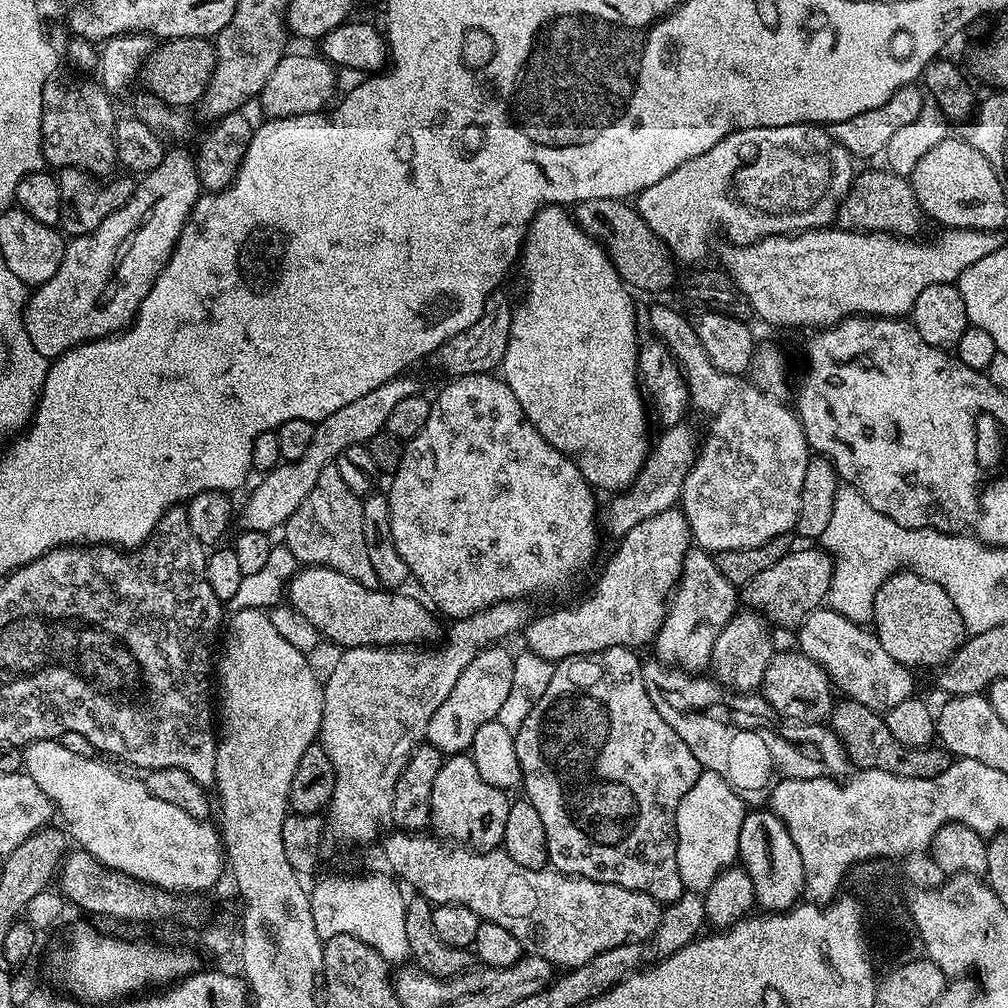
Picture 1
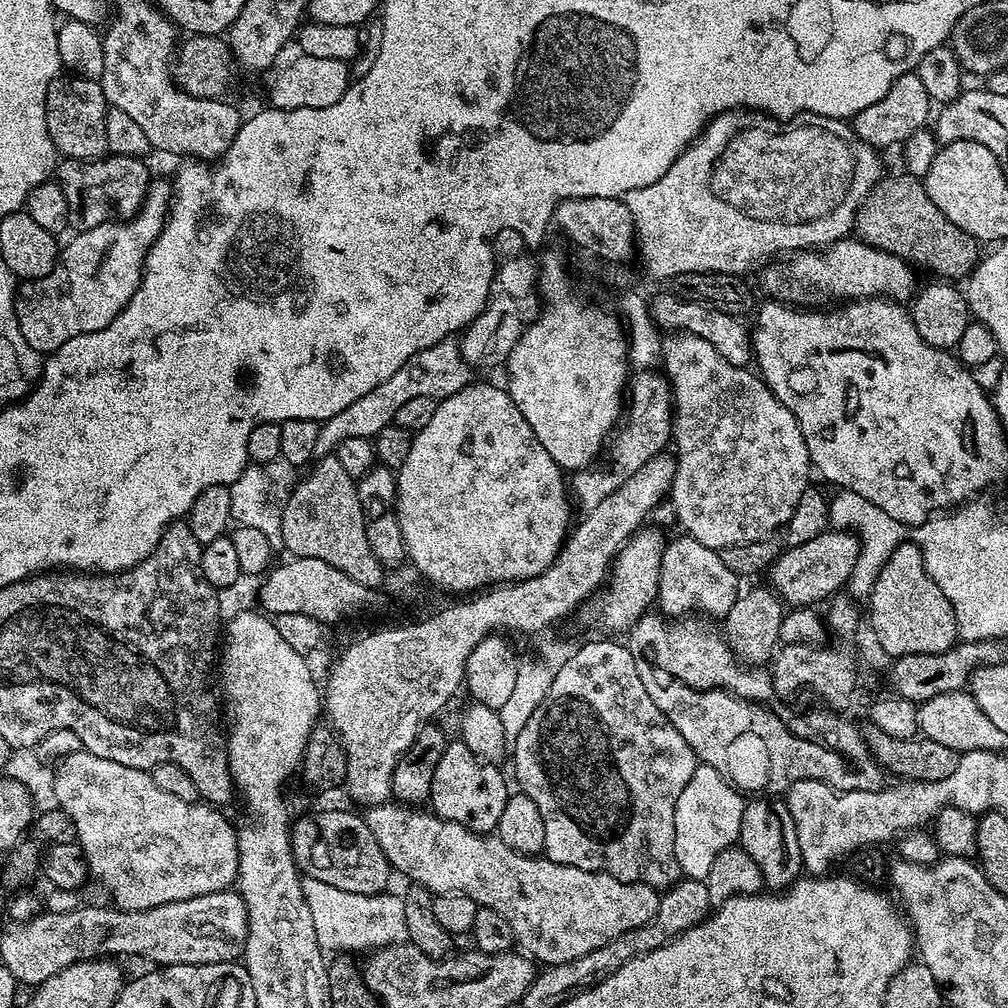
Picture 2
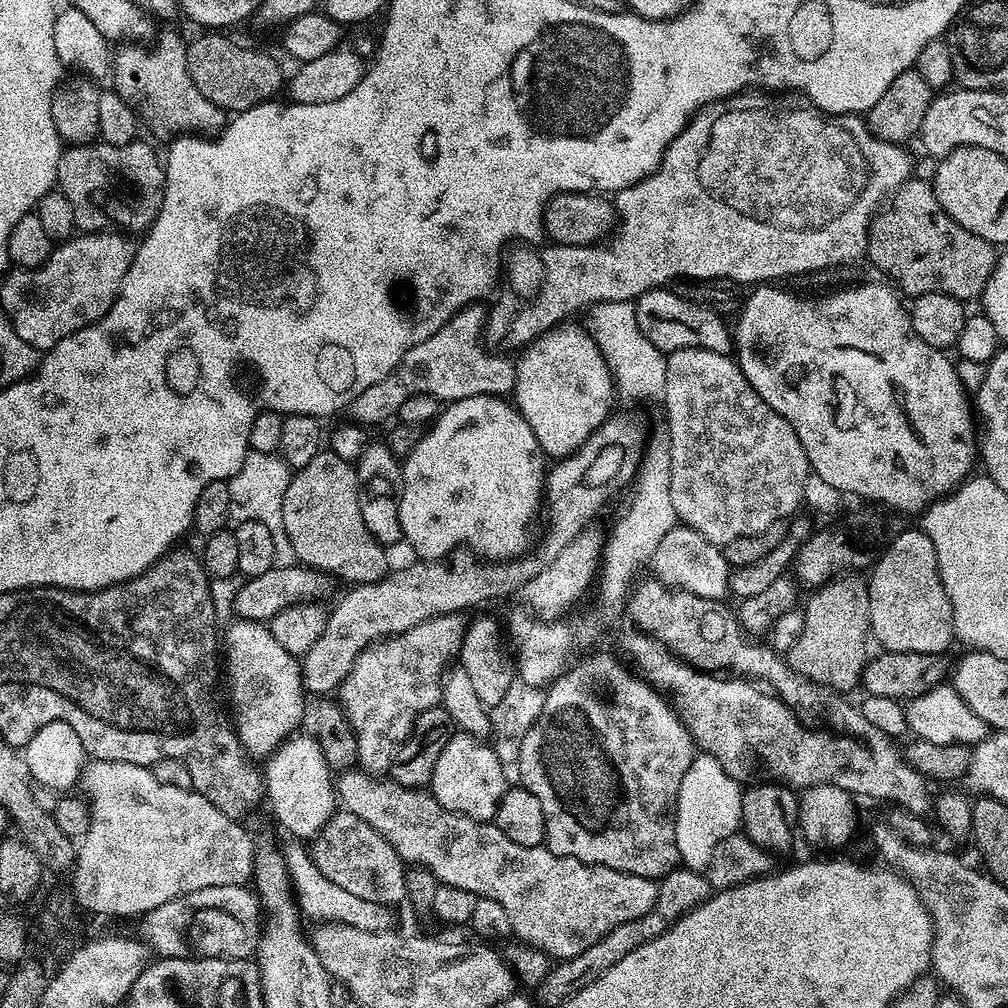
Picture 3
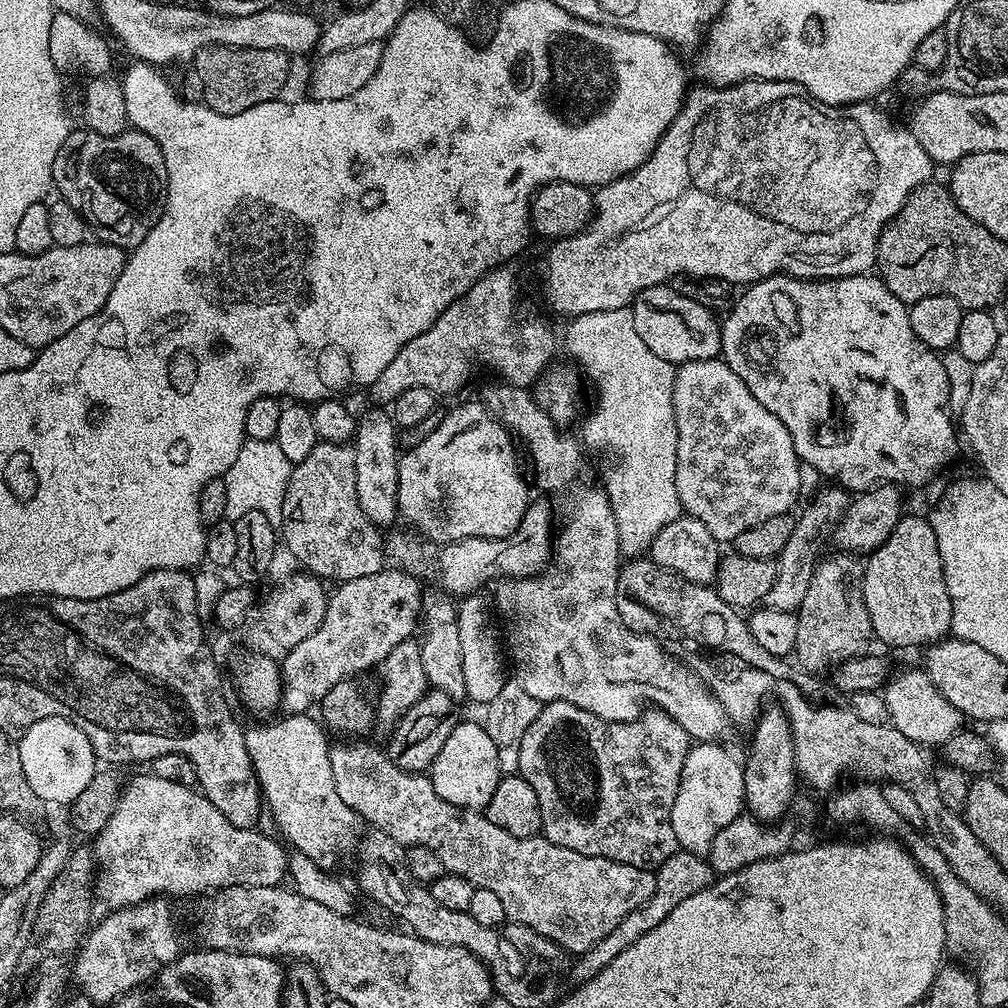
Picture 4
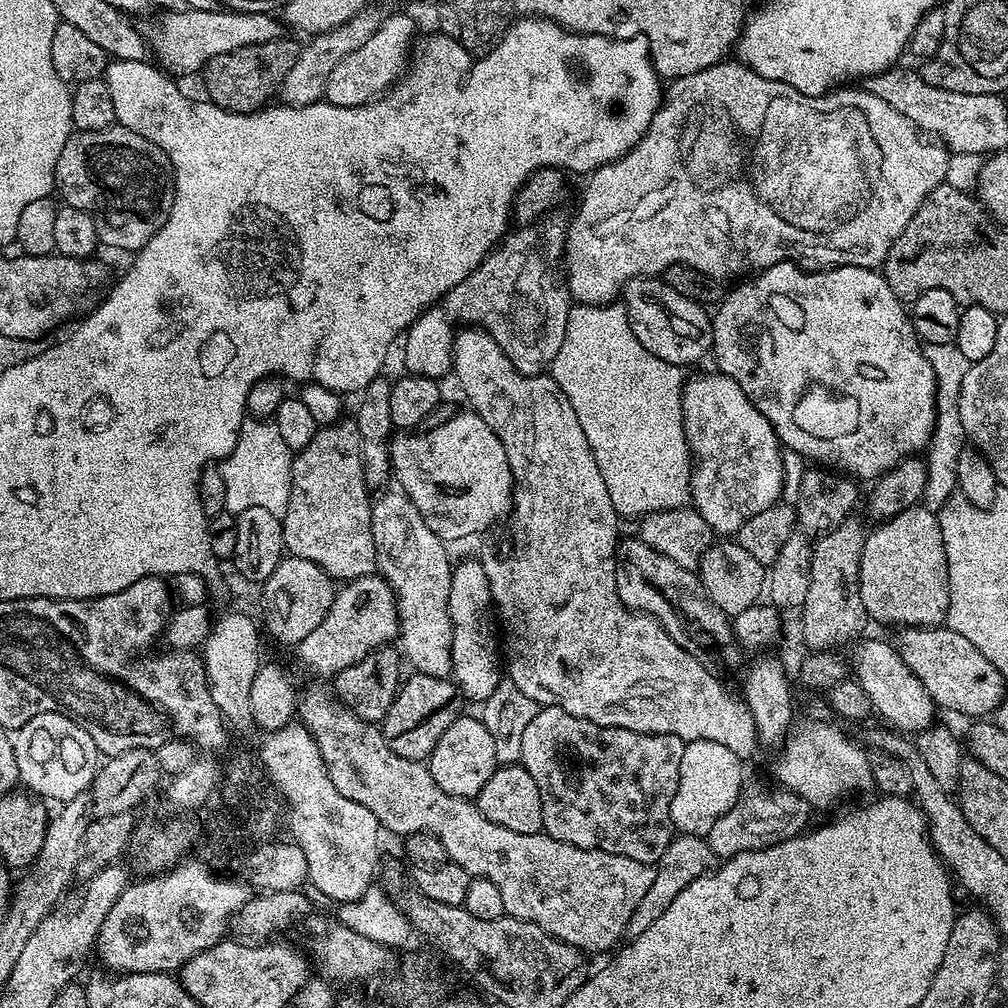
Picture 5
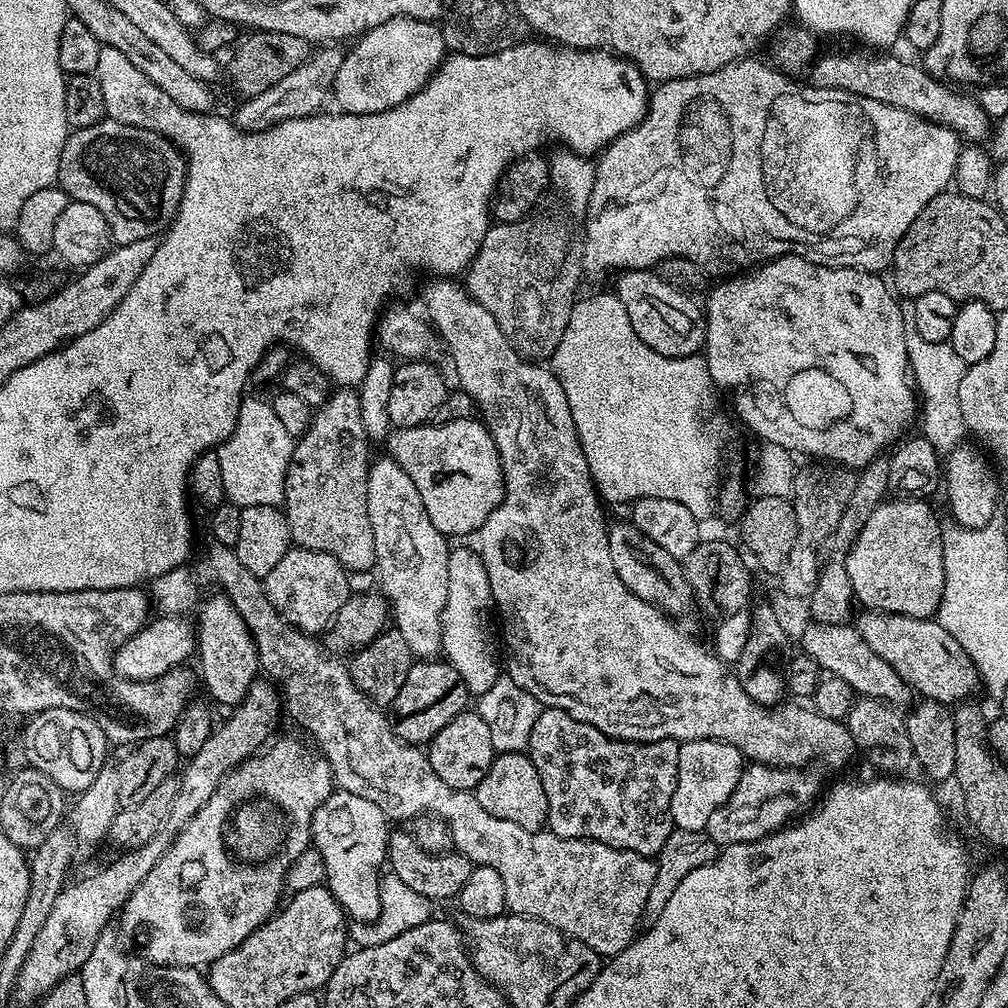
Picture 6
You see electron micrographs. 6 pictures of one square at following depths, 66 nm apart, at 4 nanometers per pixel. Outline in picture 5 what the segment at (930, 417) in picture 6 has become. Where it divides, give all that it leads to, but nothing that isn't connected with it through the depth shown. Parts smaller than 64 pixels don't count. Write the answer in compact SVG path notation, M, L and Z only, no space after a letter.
M955 343L950 344L924 344L924 354L930 354L925 358L930 370L936 379L936 425L932 431L932 437L926 449L926 490L922 490L920 504L931 512L939 513L942 506L951 496L957 495L958 460L966 449L966 437L962 430L962 414L958 414L958 398L962 394L962 382L966 378L966 370L970 370L973 361L962 354L962 350L956 348Z

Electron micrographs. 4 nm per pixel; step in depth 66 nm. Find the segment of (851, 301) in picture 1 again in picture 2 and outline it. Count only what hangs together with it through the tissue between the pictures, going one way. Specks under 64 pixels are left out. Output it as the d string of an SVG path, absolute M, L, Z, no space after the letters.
M845 238L837 244L829 244L828 247L819 250L798 252L785 260L788 260L785 264L772 262L763 269L764 288L772 295L769 297L799 306L804 310L828 306L833 302L851 302L869 298L908 302L913 299L918 288L915 276L917 273L907 260L898 258L886 250L878 250L855 238Z

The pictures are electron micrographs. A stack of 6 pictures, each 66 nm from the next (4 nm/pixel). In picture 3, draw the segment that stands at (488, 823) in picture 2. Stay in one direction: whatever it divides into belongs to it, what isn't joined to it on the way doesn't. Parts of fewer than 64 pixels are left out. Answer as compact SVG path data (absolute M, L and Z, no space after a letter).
M456 730L446 742L434 766L430 791L432 797L446 810L454 810L466 818L492 822L496 819L500 799L506 791L504 772L506 766L498 758L491 743Z

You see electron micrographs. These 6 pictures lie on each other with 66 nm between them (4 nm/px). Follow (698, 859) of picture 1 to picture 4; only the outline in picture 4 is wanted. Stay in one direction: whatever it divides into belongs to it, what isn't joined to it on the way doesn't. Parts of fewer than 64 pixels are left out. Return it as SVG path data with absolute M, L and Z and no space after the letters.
M696 742L686 754L680 789L670 814L677 845L685 852L707 853L710 842L714 842L714 834L730 826L745 807L743 763L739 759L736 761L722 745L720 742Z

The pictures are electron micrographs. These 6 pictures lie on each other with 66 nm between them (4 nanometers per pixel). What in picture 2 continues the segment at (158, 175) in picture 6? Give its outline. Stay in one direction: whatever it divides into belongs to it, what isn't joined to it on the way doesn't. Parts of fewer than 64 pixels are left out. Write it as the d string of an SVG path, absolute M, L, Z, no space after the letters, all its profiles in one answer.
M105 154L99 160L59 161L54 173L62 194L66 194L68 223L73 229L85 232L112 220L128 220L135 216L148 193L150 175L145 161L139 156Z

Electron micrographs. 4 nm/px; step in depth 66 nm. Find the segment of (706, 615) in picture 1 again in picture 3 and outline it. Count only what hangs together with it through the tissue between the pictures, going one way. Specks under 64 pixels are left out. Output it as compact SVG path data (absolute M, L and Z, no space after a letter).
M677 526L658 542L650 561L655 579L661 580L670 588L681 588L683 592L698 594L702 598L723 601L730 592L730 566L724 557L724 549L714 542L707 541L698 530Z

